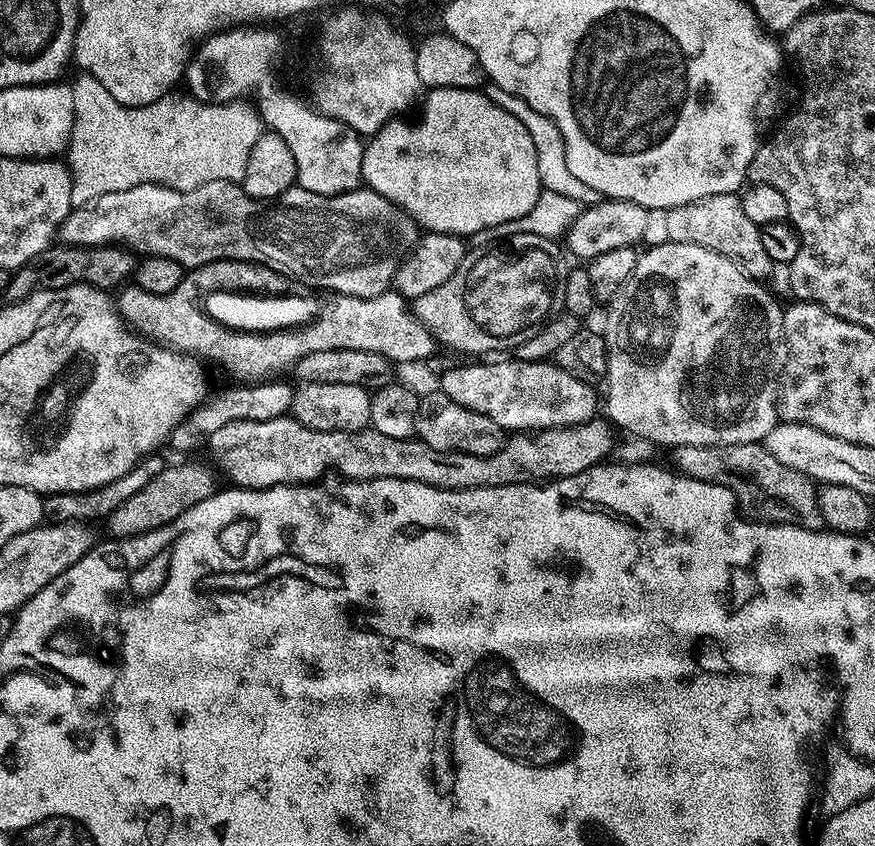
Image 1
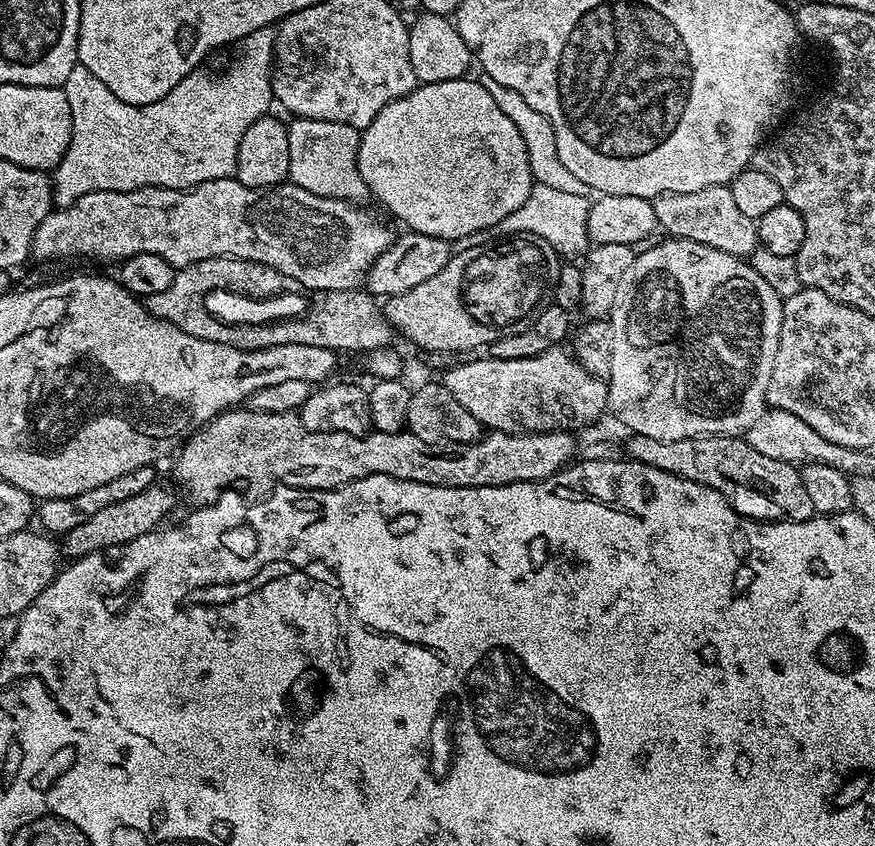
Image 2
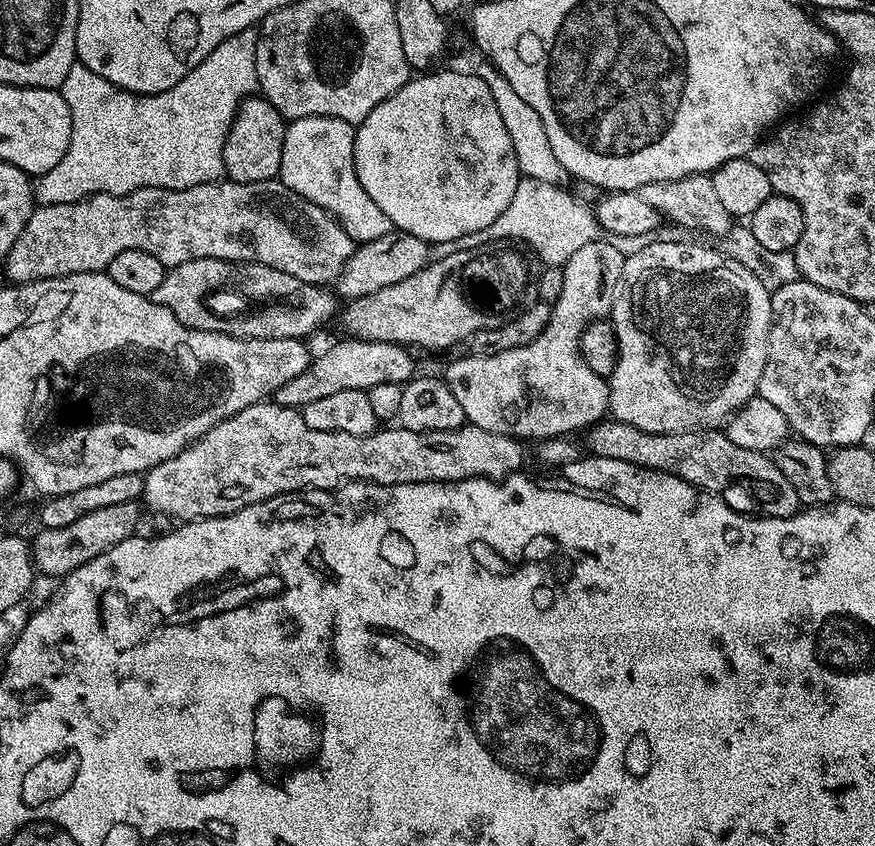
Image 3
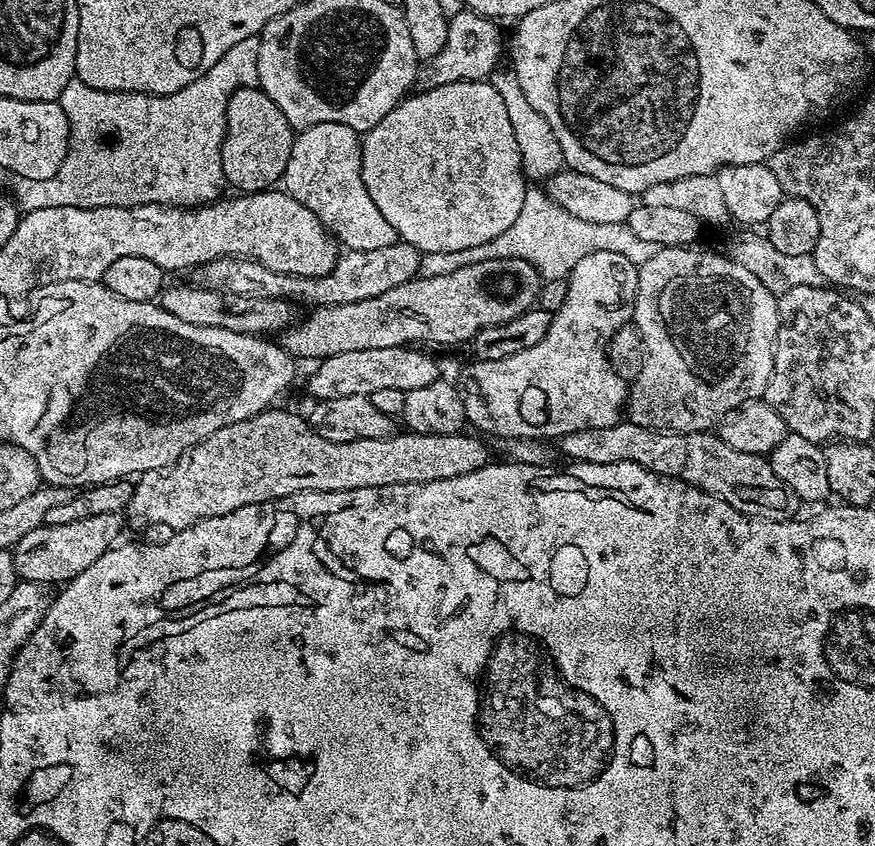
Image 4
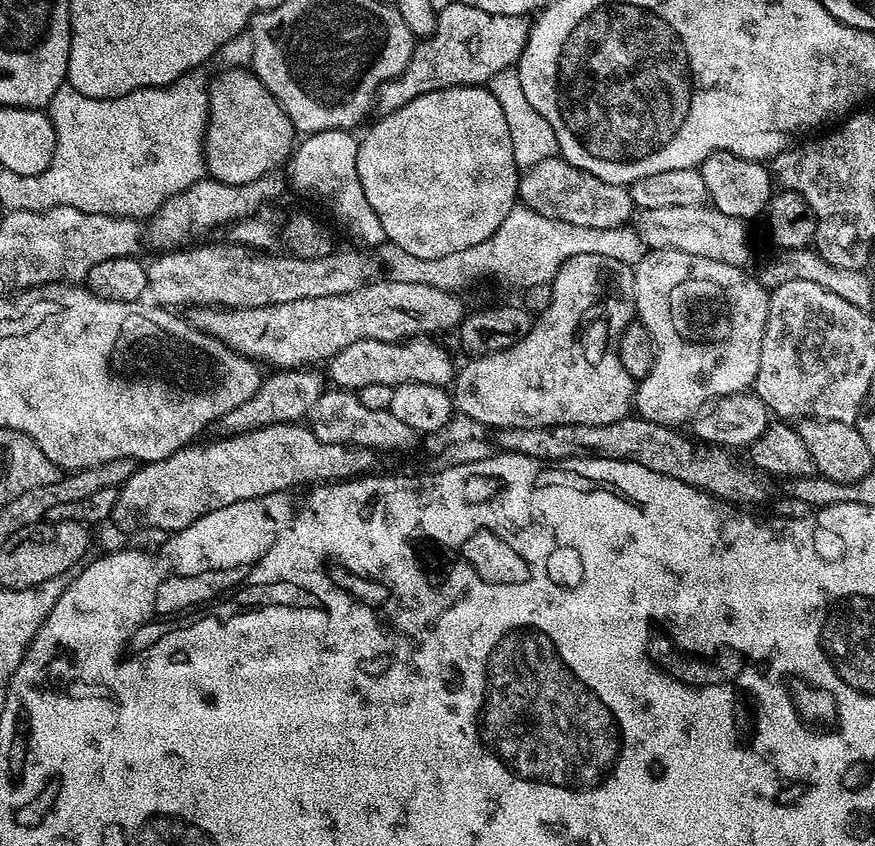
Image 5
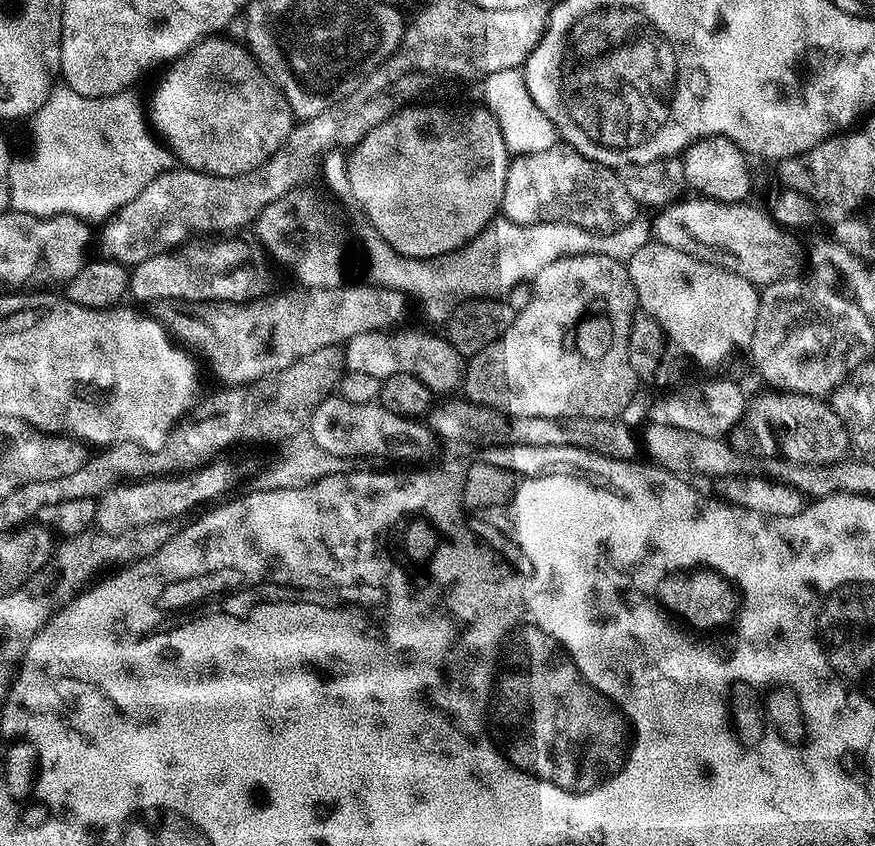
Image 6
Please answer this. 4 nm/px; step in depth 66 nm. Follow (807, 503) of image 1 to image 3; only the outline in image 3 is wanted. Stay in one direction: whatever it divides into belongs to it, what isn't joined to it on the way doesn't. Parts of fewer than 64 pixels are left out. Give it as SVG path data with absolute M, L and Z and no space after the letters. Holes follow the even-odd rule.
M608 418L587 429L586 436L586 448L591 455L614 458L618 462L630 462L639 468L674 474L703 492L714 493L736 512L751 514L757 518L790 518L801 511L800 491L790 482L790 478L786 478L786 474L782 474L782 470L778 470L775 459L771 455L746 450L744 446L730 442L723 431L654 434L638 430L638 426L630 426L624 420Z

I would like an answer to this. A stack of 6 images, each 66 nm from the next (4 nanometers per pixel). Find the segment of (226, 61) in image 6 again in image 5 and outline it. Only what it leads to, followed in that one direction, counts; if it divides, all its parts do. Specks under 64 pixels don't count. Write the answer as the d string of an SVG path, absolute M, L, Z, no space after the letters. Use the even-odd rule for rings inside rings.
M244 68L226 69L206 88L208 129L204 131L204 162L211 179L224 184L245 184L275 173L279 169L276 167L291 157L298 136L274 94L266 90L255 72Z

